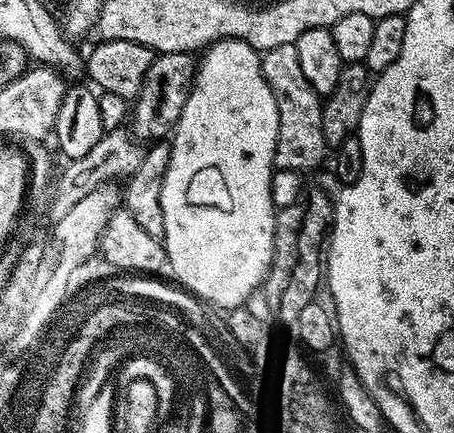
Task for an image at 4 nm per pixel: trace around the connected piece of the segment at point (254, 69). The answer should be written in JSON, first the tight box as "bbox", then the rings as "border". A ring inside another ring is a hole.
{"bbox":[160,38,276,312],"border":[[[220,38],[217,42],[211,42],[205,47],[202,56],[203,58],[200,58],[196,66],[194,85],[190,88],[188,100],[180,112],[180,120],[174,125],[172,137],[169,139],[168,172],[164,172],[164,184],[160,192],[160,208],[164,208],[164,249],[168,267],[170,266],[171,272],[174,273],[175,280],[173,281],[179,287],[185,288],[203,303],[211,307],[212,305],[219,306],[222,312],[229,312],[238,307],[245,307],[259,293],[261,284],[269,274],[271,264],[274,263],[274,219],[276,217],[276,207],[272,198],[276,150],[274,94],[272,88],[265,82],[259,55],[252,52],[250,47],[238,38]]]}

